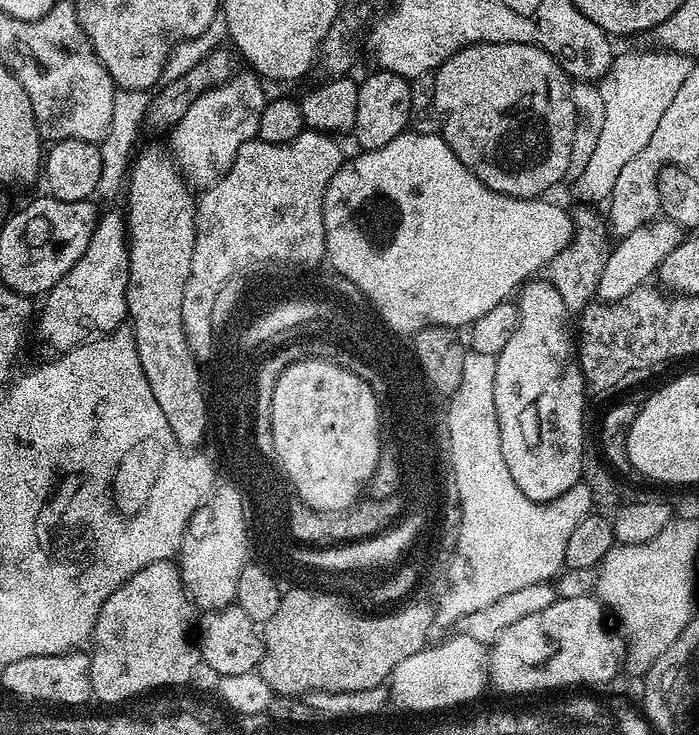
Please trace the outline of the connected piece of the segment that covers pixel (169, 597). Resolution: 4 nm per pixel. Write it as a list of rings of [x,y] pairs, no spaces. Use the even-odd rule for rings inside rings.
[[[172,560],[154,562],[126,583],[102,606],[90,641],[92,695],[104,704],[120,704],[131,696],[184,684],[196,672],[194,605],[184,591],[180,569]]]

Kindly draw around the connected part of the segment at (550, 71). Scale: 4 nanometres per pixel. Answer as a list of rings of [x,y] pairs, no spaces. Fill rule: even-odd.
[[[498,42],[497,44],[467,44],[462,50],[458,50],[446,62],[442,62],[434,73],[434,106],[440,114],[440,132],[444,141],[458,154],[458,162],[466,166],[474,175],[490,190],[498,194],[513,196],[519,200],[534,200],[548,194],[548,191],[567,177],[567,166],[570,161],[570,148],[574,143],[574,134],[578,115],[574,106],[574,98],[571,96],[570,79],[560,61],[551,56],[546,50],[542,50],[537,44],[515,44],[514,42]]]

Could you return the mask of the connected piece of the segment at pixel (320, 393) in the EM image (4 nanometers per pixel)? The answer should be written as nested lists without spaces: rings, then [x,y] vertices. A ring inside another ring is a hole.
[[[325,359],[296,361],[277,378],[272,400],[272,451],[275,453],[275,463],[278,465],[279,471],[286,477],[288,484],[291,485],[292,491],[302,495],[306,504],[309,504],[314,510],[319,512],[342,512],[361,499],[362,493],[367,489],[369,480],[375,472],[377,459],[374,456],[374,438],[376,436],[374,418],[376,415],[378,415],[378,405],[374,390],[357,374],[344,369],[333,361]]]

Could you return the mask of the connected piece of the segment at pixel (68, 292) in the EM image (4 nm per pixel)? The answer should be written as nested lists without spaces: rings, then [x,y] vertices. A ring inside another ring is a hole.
[[[108,212],[99,217],[96,229],[90,238],[90,246],[58,278],[58,282],[43,297],[40,321],[34,328],[53,348],[53,353],[63,354],[71,348],[87,344],[89,340],[99,340],[101,336],[116,331],[128,320],[126,306],[126,286],[128,285],[128,229],[123,215]]]

